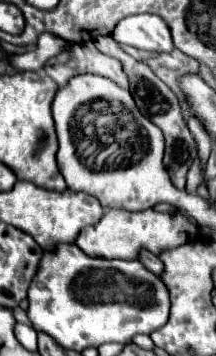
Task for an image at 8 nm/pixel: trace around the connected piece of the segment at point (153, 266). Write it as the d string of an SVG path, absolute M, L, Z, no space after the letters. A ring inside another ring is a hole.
M142 251L142 253L138 253L138 261L142 261L142 265L146 267L146 269L150 269L152 273L160 273L162 271L162 261L154 255L154 253L150 253L150 251Z

